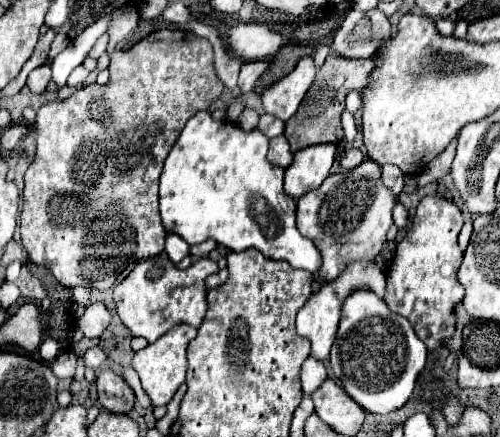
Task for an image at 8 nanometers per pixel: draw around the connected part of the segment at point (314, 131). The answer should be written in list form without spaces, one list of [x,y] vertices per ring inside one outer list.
[[[328,56],[324,66],[318,70],[318,76],[314,80],[314,86],[308,90],[306,98],[302,100],[302,106],[298,108],[298,114],[286,122],[284,136],[290,142],[292,152],[298,152],[312,144],[322,142],[338,142],[342,138],[342,126],[340,126],[340,114],[344,110],[344,98],[350,90],[362,90],[366,84],[366,78],[370,70],[374,68],[374,60],[348,60],[342,56]]]

